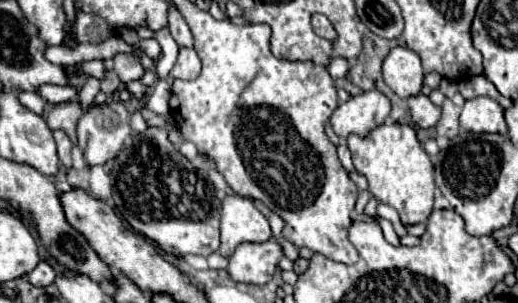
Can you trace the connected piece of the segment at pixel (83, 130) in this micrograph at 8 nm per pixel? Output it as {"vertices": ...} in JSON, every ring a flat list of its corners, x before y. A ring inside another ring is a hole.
{"vertices":[[122,102,92,106,78,122,78,146,88,166,116,158,130,134,130,114]]}

